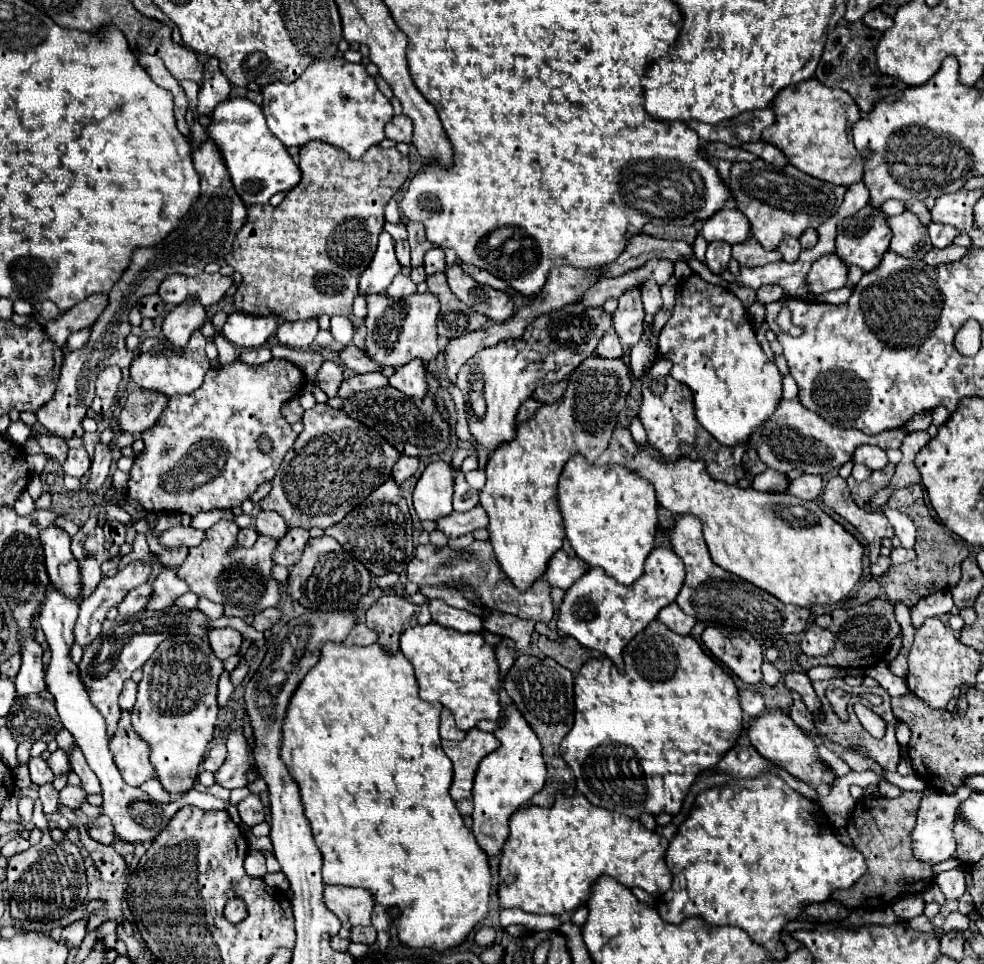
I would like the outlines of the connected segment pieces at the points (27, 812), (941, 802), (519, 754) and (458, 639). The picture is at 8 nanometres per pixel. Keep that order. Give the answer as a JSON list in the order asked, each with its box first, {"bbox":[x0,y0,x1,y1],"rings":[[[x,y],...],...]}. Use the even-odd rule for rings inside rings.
[{"bbox":[18,796,34,820],"rings":[[[20,796],[18,798],[18,812],[24,820],[32,820],[32,808],[34,808],[34,800],[28,796]]]},{"bbox":[912,786,964,866],"rings":[[[960,786],[954,796],[938,794],[932,790],[924,792],[924,796],[920,800],[920,808],[918,808],[918,822],[916,822],[914,836],[912,836],[914,838],[914,856],[920,858],[920,862],[934,866],[934,864],[944,862],[954,856],[954,852],[956,852],[954,814],[956,814],[956,808],[960,802],[964,802],[964,786]]]},{"bbox":[472,706,546,856],"rings":[[[514,706],[506,708],[506,722],[500,730],[494,732],[494,736],[500,740],[500,748],[480,762],[472,788],[472,830],[480,848],[488,856],[498,856],[502,852],[502,844],[510,834],[508,820],[512,812],[516,812],[536,792],[540,792],[546,782],[546,764],[542,760],[540,742],[536,740],[536,734],[528,728],[528,724],[524,724],[524,718],[520,716],[520,712],[516,712]]]},{"bbox":[400,622,500,732],"rings":[[[434,622],[426,626],[416,624],[402,632],[400,650],[416,670],[420,698],[426,702],[442,702],[450,708],[460,730],[468,732],[480,720],[500,718],[500,668],[494,646],[486,644],[482,634],[462,634]]]}]

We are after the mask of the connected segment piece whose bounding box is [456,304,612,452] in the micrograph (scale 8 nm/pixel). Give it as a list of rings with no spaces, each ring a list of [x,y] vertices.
[[[568,304],[562,310],[550,312],[540,316],[536,322],[530,324],[528,332],[532,334],[540,334],[540,342],[536,340],[536,346],[528,346],[526,340],[504,340],[498,346],[492,348],[484,348],[480,354],[476,354],[472,360],[468,360],[468,364],[464,364],[464,368],[458,372],[458,382],[456,386],[462,390],[464,396],[470,396],[472,392],[472,384],[476,380],[482,382],[482,396],[486,400],[486,416],[478,420],[478,416],[468,408],[466,416],[468,416],[468,430],[474,438],[474,442],[482,448],[486,448],[488,452],[494,452],[498,446],[506,444],[508,440],[516,438],[516,414],[520,404],[532,396],[532,392],[544,384],[556,384],[560,380],[564,380],[566,376],[570,376],[578,364],[582,360],[586,360],[588,356],[594,354],[600,338],[604,336],[604,332],[612,326],[610,322],[610,314],[606,314],[602,308],[584,308],[582,304]]]

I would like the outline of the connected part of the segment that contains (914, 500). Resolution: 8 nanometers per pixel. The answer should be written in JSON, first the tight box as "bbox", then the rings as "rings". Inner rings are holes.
{"bbox":[882,484,968,608],"rings":[[[916,484],[916,486],[906,486],[906,488],[900,488],[900,490],[894,490],[894,494],[884,504],[884,508],[898,508],[900,512],[906,512],[916,526],[916,544],[914,544],[916,560],[900,564],[900,566],[890,566],[890,570],[882,576],[882,588],[888,594],[888,598],[892,602],[902,600],[904,604],[908,604],[912,608],[914,606],[914,594],[918,598],[922,598],[926,594],[932,594],[934,590],[944,588],[944,586],[952,588],[960,578],[962,560],[968,558],[968,550],[964,548],[966,542],[962,538],[958,538],[952,530],[944,528],[944,524],[940,524],[932,518],[930,510],[924,504],[922,486]]]}

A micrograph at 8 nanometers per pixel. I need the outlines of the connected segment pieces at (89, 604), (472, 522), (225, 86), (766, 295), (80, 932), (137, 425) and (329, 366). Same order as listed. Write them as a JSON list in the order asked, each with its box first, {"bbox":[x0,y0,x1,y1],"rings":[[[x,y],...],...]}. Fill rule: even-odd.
[{"bbox":[74,560,150,646],"rings":[[[134,560],[126,568],[122,568],[114,578],[100,580],[96,590],[80,604],[80,616],[74,628],[76,642],[80,646],[90,644],[100,634],[108,610],[118,606],[132,588],[148,582],[150,572],[150,562]]]},{"bbox":[438,506,488,538],"rings":[[[482,506],[472,508],[470,512],[452,512],[438,520],[438,530],[442,530],[448,538],[458,538],[464,532],[474,532],[476,528],[488,526],[488,514]]]},{"bbox":[198,58,230,116],"rings":[[[208,58],[204,64],[204,82],[202,82],[200,94],[198,94],[198,114],[210,116],[214,112],[216,104],[228,100],[228,96],[230,96],[228,78],[220,72],[218,60]]]},{"bbox":[756,286,784,304],"rings":[[[764,286],[764,288],[760,288],[760,290],[756,292],[756,300],[758,300],[760,304],[770,304],[770,302],[780,300],[782,294],[784,294],[784,290],[782,290],[780,286]]]},{"bbox":[62,918,88,948],"rings":[[[82,918],[82,920],[76,920],[76,922],[68,924],[68,926],[64,926],[64,928],[62,928],[62,940],[64,940],[68,946],[78,948],[80,942],[82,942],[82,938],[84,938],[84,934],[86,934],[86,924],[88,924],[88,920]]]},{"bbox":[118,390,168,432],"rings":[[[134,390],[130,392],[118,420],[118,428],[122,432],[144,432],[152,428],[164,408],[168,406],[168,396],[162,396],[160,392],[148,392],[148,390]]]},{"bbox":[316,362,344,398],"rings":[[[324,362],[322,368],[318,370],[318,378],[316,378],[320,388],[330,398],[334,398],[338,394],[338,388],[340,388],[342,380],[344,380],[344,366],[338,364],[338,362]]]}]

